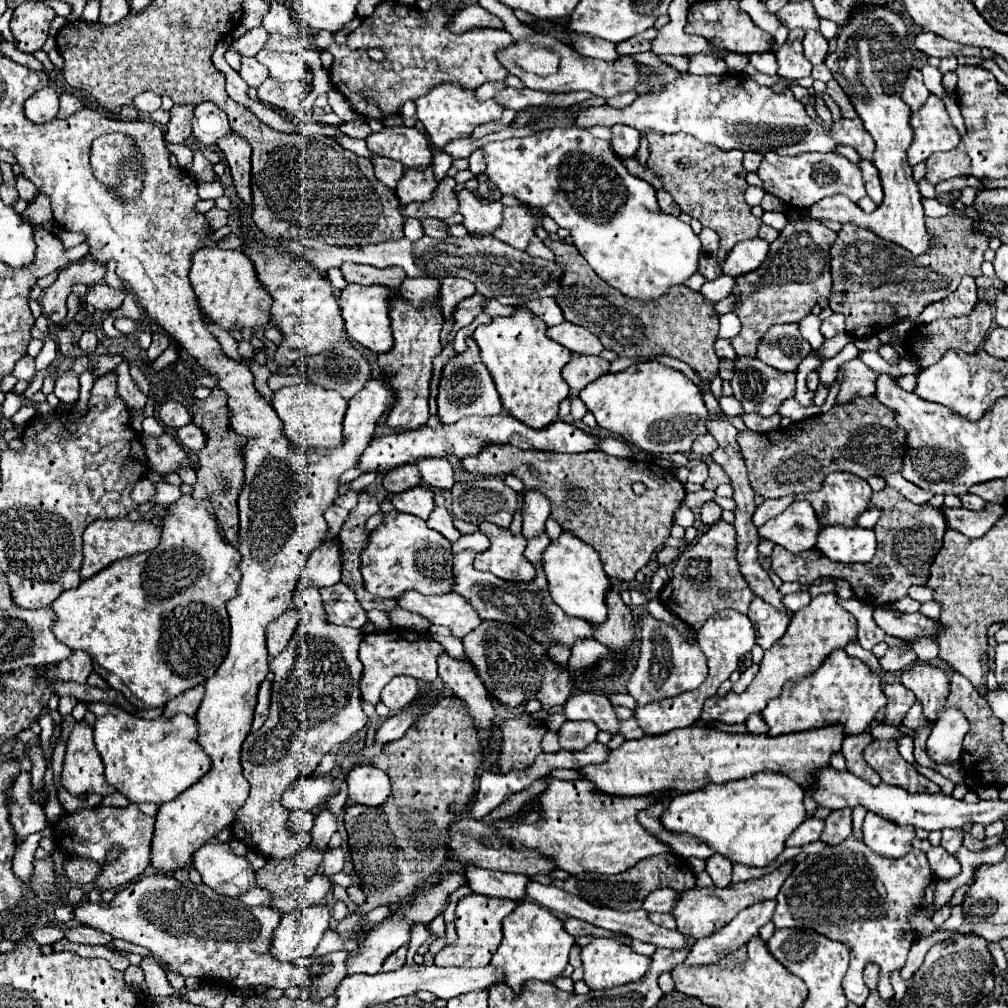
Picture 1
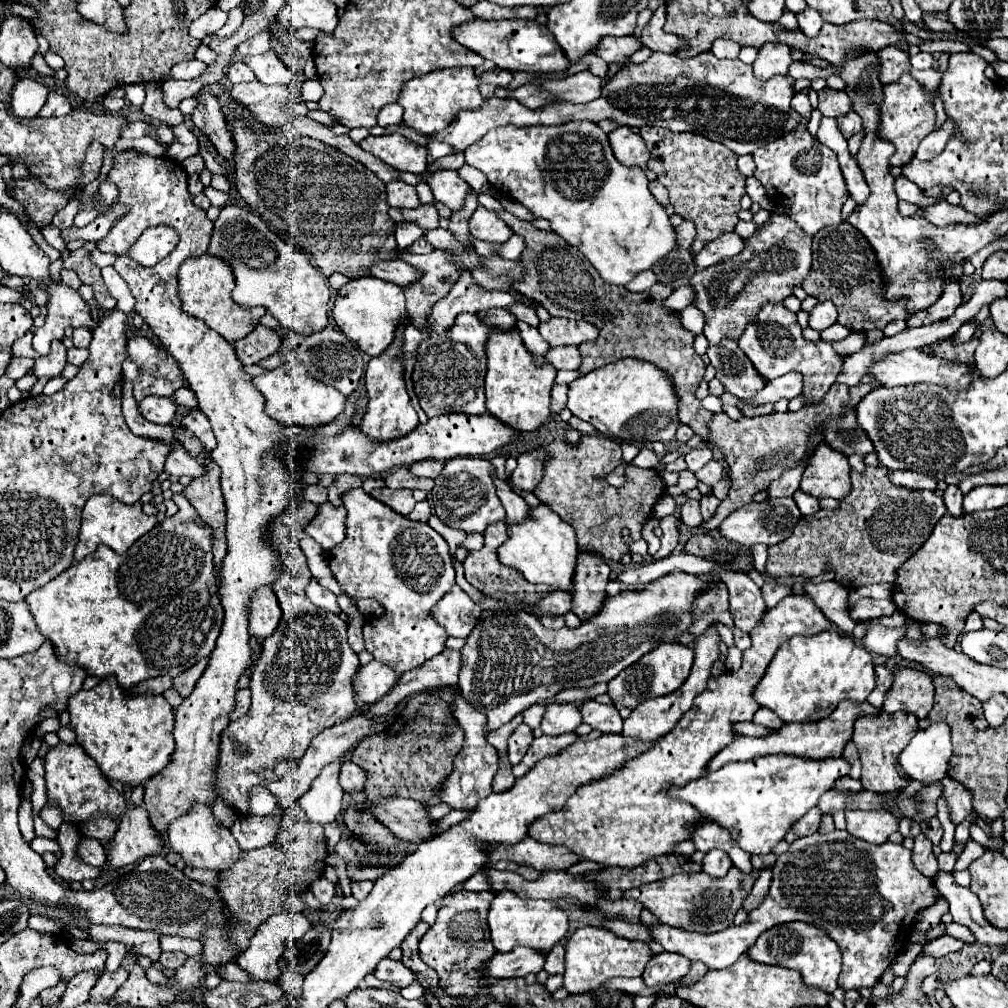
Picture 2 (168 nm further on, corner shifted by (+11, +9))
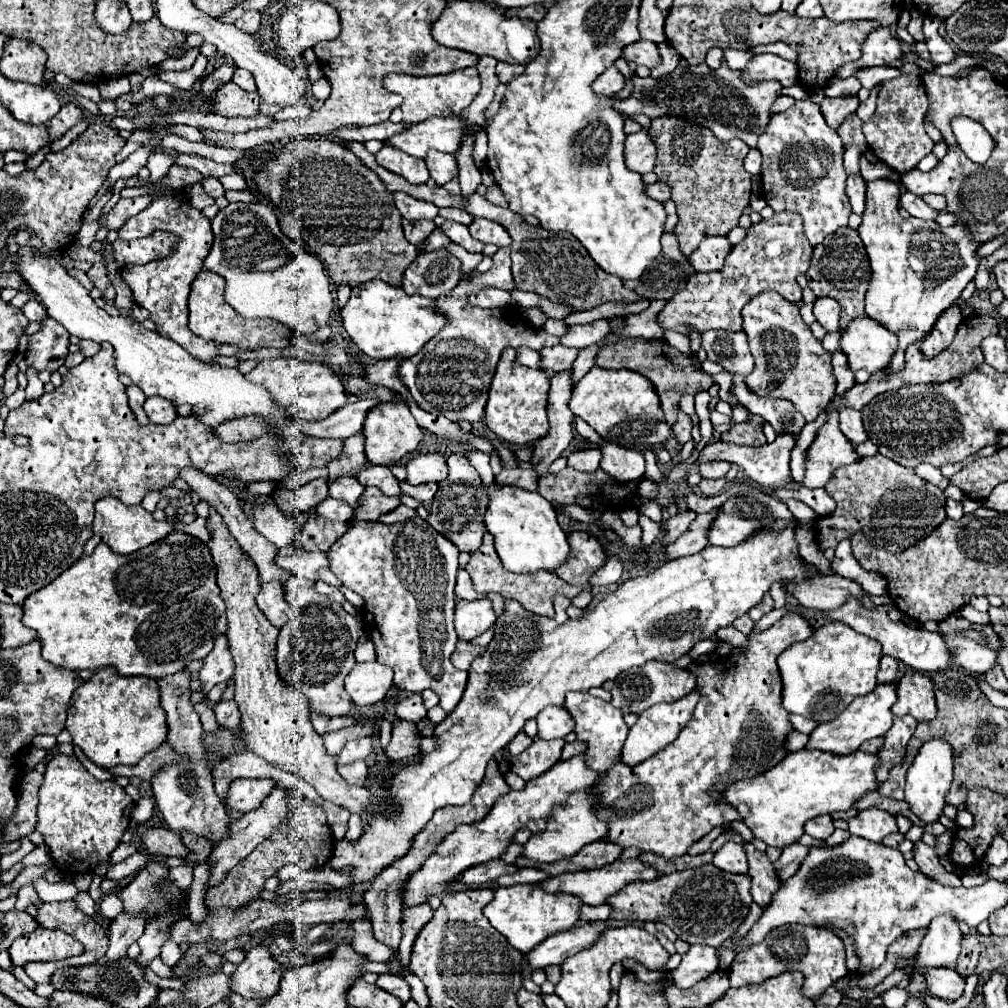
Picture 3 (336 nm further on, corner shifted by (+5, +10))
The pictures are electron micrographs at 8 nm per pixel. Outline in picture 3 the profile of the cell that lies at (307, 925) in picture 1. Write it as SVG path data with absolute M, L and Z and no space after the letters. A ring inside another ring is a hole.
M256 944L230 976L230 992L242 998L266 1000L278 992L282 966L272 958L266 944Z

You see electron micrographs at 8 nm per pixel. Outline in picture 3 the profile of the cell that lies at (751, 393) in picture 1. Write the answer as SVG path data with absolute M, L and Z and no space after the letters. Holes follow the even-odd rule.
M708 330L702 334L700 346L706 350L708 360L720 362L730 374L748 376L754 370L754 360L748 350L746 334L742 330Z

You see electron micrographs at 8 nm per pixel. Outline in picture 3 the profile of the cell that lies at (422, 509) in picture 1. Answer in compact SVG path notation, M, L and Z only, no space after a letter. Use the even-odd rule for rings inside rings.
M366 488L356 510L354 510L354 520L376 520L378 516L392 512L400 504L398 496L386 496L378 488Z

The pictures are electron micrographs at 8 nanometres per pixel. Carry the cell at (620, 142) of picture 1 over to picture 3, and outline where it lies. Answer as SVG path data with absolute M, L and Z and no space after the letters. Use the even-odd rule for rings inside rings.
M636 132L626 138L626 166L638 174L652 172L656 162L656 146L648 132Z

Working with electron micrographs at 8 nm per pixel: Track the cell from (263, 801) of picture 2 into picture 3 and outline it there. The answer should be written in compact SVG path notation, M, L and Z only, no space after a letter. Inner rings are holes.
M236 778L230 782L226 792L226 806L236 812L250 812L262 804L262 800L274 788L274 780L250 780L250 778Z

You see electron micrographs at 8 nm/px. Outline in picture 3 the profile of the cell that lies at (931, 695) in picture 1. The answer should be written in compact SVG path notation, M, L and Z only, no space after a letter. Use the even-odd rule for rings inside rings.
M906 672L898 682L898 702L892 706L892 714L910 714L918 722L934 720L936 698L932 680L920 672Z

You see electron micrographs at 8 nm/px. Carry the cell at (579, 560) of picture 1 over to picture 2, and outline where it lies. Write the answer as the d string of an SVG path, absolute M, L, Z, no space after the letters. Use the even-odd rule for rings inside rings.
M548 505L530 509L530 519L524 525L508 527L508 541L500 545L498 559L514 569L520 569L526 581L534 585L548 585L560 591L572 591L576 559L578 559L578 541L572 525L564 523Z

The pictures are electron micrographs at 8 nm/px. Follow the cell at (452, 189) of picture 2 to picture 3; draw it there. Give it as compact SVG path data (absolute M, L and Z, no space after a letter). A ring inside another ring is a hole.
M428 150L424 162L430 170L430 176L436 180L438 186L444 186L448 180L458 176L458 166L454 164L454 156L450 156L450 154L444 154L438 150Z

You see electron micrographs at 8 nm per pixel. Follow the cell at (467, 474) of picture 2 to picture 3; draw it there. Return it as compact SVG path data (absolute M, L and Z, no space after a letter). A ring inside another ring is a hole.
M450 454L446 458L446 464L448 464L450 472L440 482L440 488L432 500L428 524L432 528L436 528L438 532L442 532L442 536L446 536L450 542L454 542L460 552L472 554L474 550L480 548L482 536L486 534L484 512L486 512L488 500L480 486L482 480L480 480L478 472L472 468L472 464L468 462L468 458L464 458L462 454Z

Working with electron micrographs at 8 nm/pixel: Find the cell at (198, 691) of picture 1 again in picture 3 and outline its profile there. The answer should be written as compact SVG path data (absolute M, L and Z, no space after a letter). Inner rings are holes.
M220 634L214 642L212 652L204 658L204 668L200 670L202 692L210 692L216 684L226 682L234 674L234 660L230 656L230 646L226 634Z

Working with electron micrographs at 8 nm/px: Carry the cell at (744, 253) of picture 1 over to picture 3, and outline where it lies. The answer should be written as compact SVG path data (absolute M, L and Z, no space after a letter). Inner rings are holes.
M716 236L716 238L706 238L700 242L700 246L688 256L690 266L696 272L710 272L710 270L720 270L724 264L726 254L730 252L730 242L726 236Z

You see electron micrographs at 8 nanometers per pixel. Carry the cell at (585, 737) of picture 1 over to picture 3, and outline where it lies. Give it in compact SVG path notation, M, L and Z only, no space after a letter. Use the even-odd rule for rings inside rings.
M550 706L550 708L544 708L538 716L536 716L536 722L538 722L538 738L542 740L554 740L554 738L564 738L572 732L572 720L570 720L570 714L566 712L566 708L562 706Z

